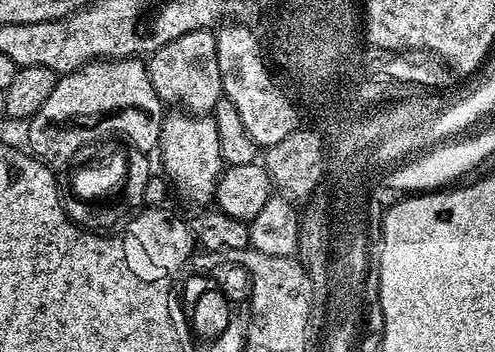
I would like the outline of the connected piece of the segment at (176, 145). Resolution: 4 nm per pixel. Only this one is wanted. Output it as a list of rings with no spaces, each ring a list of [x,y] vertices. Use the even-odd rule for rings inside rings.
[[[173,110],[173,112],[164,117],[161,121],[161,139],[159,141],[159,153],[161,152],[161,160],[165,163],[164,171],[167,173],[168,179],[181,190],[182,194],[186,196],[193,204],[205,204],[201,206],[209,206],[214,203],[217,194],[217,183],[221,181],[221,174],[223,171],[223,161],[221,158],[221,146],[219,142],[219,130],[217,129],[217,121],[212,115],[209,114],[190,114],[185,110]]]

